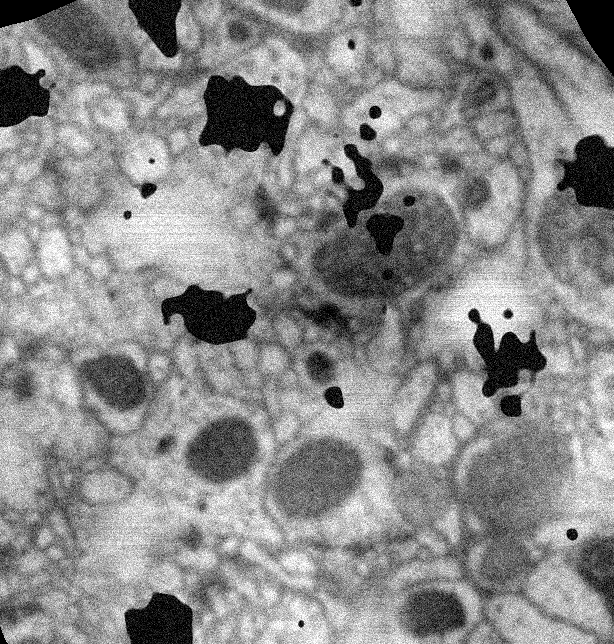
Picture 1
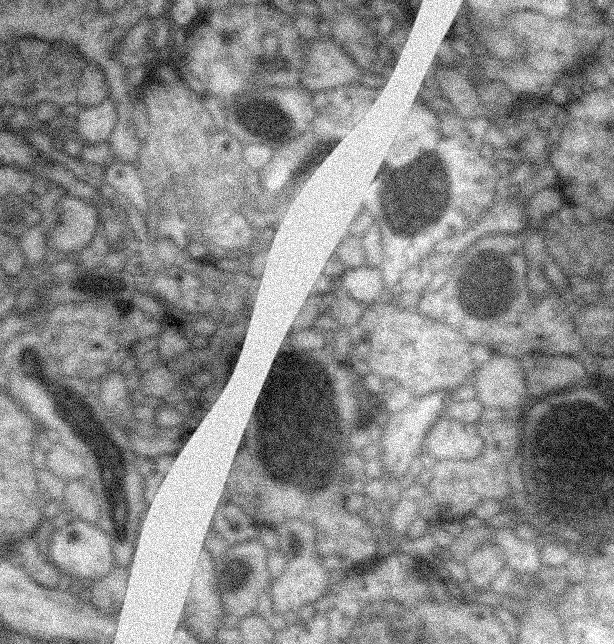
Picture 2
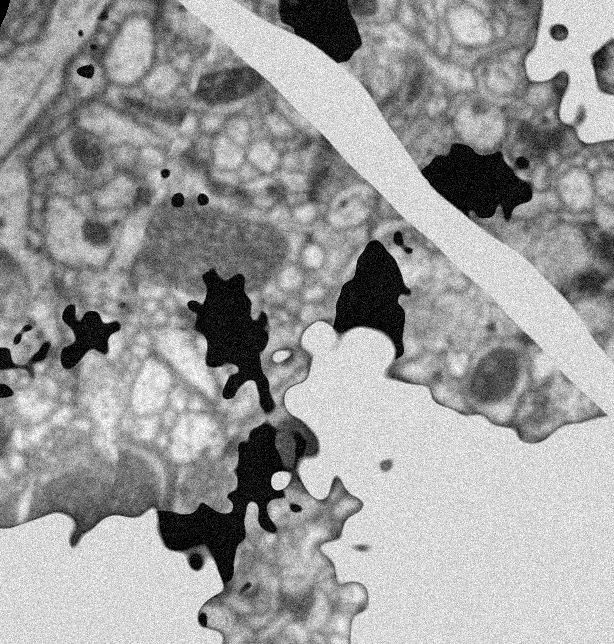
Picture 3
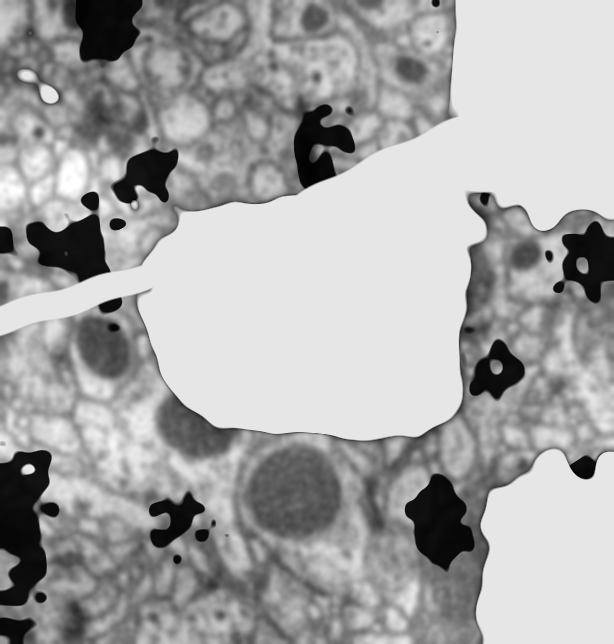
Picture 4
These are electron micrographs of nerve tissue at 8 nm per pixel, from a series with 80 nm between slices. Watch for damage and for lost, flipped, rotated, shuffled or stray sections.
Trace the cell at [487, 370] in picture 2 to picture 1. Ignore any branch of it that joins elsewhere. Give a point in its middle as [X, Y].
[434, 443]

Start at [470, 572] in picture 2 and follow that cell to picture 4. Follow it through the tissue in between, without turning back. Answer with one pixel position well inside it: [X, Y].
[551, 440]

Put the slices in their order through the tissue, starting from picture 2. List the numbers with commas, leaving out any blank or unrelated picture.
2, 3, 4, 1

